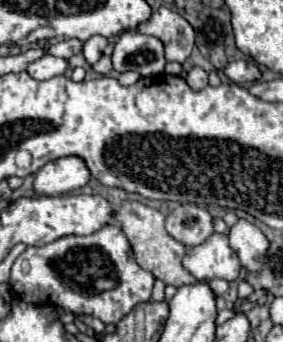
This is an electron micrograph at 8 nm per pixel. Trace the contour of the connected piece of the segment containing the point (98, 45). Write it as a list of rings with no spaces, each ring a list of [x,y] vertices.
[[[95,35],[95,37],[87,39],[85,47],[83,47],[83,55],[85,55],[87,63],[95,65],[99,61],[99,57],[103,55],[103,51],[107,49],[107,45],[109,45],[109,41],[105,37],[101,37],[101,35]]]

